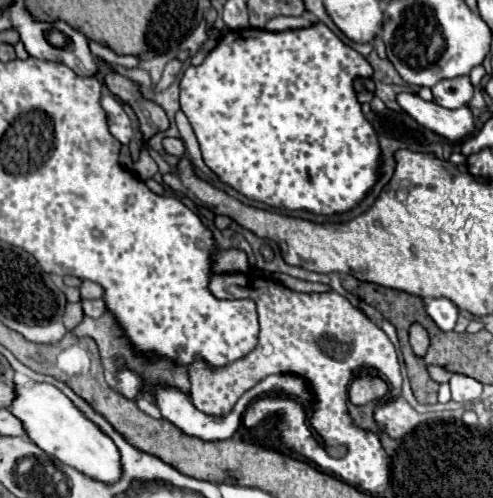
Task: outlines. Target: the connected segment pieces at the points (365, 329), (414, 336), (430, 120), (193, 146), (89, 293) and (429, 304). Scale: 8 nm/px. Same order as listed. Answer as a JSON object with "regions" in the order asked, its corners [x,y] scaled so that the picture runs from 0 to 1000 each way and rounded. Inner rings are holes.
{"regions":[[[[434,550],[426,554],[422,582],[430,594],[442,602],[462,602],[462,598],[507,598],[519,606],[523,635],[527,635],[527,675],[523,675],[523,695],[499,711],[495,719],[458,731],[450,739],[430,739],[414,723],[394,723],[381,731],[381,759],[385,759],[385,803],[389,811],[422,831],[422,835],[458,835],[479,803],[507,779],[515,779],[527,763],[535,763],[548,751],[600,751],[617,763],[625,763],[625,779],[633,787],[633,807],[629,807],[629,831],[625,831],[625,851],[633,851],[633,863],[641,876],[649,876],[649,888],[657,896],[702,896],[706,900],[706,779],[714,759],[722,755],[718,747],[742,747],[742,743],[767,743],[767,755],[779,759],[791,771],[795,795],[811,791],[815,775],[815,755],[811,755],[811,731],[803,715],[799,691],[787,683],[787,675],[759,651],[751,647],[726,618],[718,618],[698,594],[682,586],[653,586],[653,590],[609,590],[588,578],[580,578],[568,566],[544,562],[544,558],[519,558],[519,554],[499,554],[499,550]]],[[[840,647],[836,655],[832,655],[832,691],[836,691],[836,699],[840,699],[840,707],[844,707],[844,699],[848,699],[848,691],[860,691],[860,659],[848,651],[848,647]]],[[[811,185],[803,201],[811,217],[828,225],[852,253],[872,257],[913,285],[933,285],[961,261],[961,237],[949,213],[909,221],[888,213],[884,205],[864,205],[836,185]]],[[[361,225],[361,229],[357,229],[357,249],[361,249],[365,273],[369,273],[373,289],[377,289],[377,301],[381,301],[381,309],[385,309],[385,317],[389,317],[394,333],[398,333],[398,337],[406,337],[410,345],[418,345],[422,353],[438,357],[438,353],[434,353],[418,333],[414,333],[410,313],[406,313],[406,297],[402,297],[402,285],[398,285],[398,273],[394,273],[394,265],[389,265],[389,253],[385,253],[385,245],[377,241],[377,233],[373,233],[369,225]]],[[[166,562],[162,590],[166,590],[166,598],[207,598],[211,594],[211,578],[203,578],[203,570],[195,570],[187,562]]],[[[872,598],[872,602],[860,602],[860,606],[864,606],[864,627],[872,631],[872,639],[901,667],[921,663],[925,647],[929,647],[929,618],[925,618],[921,606],[913,606],[909,598]]]]}

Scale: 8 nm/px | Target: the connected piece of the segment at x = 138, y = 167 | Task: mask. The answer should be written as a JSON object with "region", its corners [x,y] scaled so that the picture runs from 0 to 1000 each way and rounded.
{"region":[[[288,297],[284,321],[272,329],[272,345],[276,345],[280,357],[288,357],[288,361],[300,361],[300,357],[308,357],[308,353],[320,345],[316,325],[308,321],[308,313],[304,313],[304,305],[300,305],[296,297]]]}

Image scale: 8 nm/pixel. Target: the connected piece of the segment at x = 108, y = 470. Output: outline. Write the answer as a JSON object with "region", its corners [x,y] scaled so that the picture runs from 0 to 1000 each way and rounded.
{"region":[[[77,767],[69,775],[28,775],[28,803],[16,823],[45,847],[49,871],[93,912],[170,948],[207,968],[235,968],[243,960],[243,912],[231,888],[207,871],[118,779]]]}

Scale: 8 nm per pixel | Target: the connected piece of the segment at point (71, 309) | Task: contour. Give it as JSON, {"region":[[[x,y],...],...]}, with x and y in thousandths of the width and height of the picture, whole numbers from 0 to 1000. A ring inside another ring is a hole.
{"region":[[[134,610],[134,622],[130,622],[130,651],[138,663],[146,663],[162,643],[166,643],[166,618],[162,610]]]}

